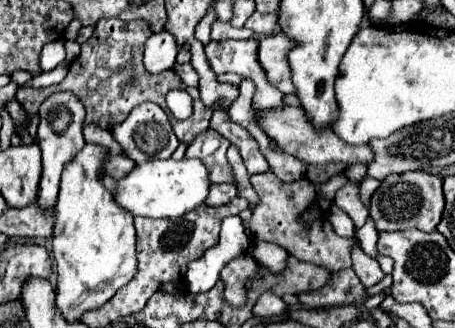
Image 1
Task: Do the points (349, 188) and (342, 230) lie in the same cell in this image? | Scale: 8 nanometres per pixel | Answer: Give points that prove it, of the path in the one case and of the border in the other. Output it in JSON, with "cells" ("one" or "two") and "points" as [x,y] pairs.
{"cells":"two","points":[[333,204],[336,204],[338,207],[340,207],[340,209],[343,209],[345,212]]}

